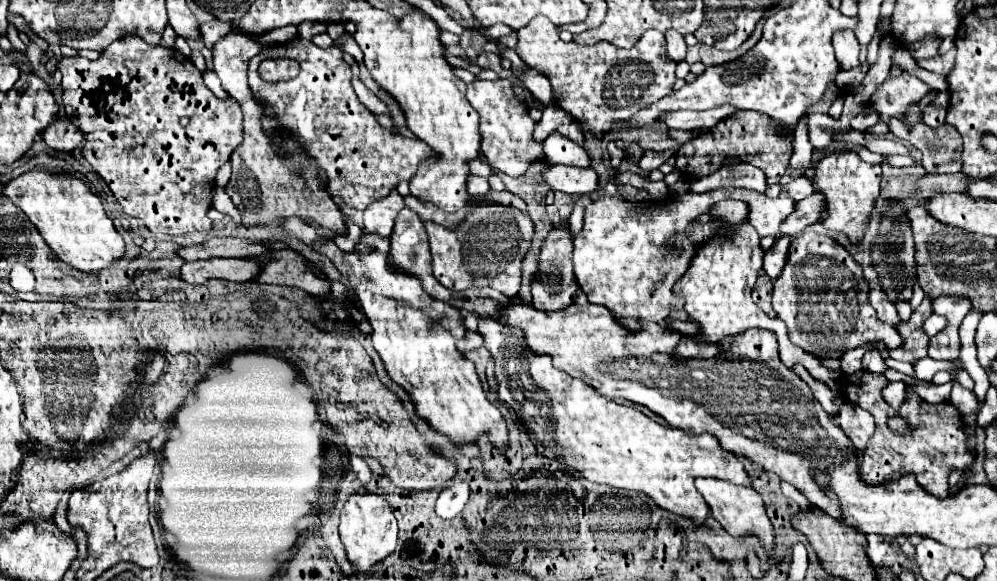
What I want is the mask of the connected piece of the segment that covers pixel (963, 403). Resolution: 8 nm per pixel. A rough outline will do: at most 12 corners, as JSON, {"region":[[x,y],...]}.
{"region":[[954,383],[950,403],[961,413],[977,413],[981,403],[973,391],[963,388]]}

